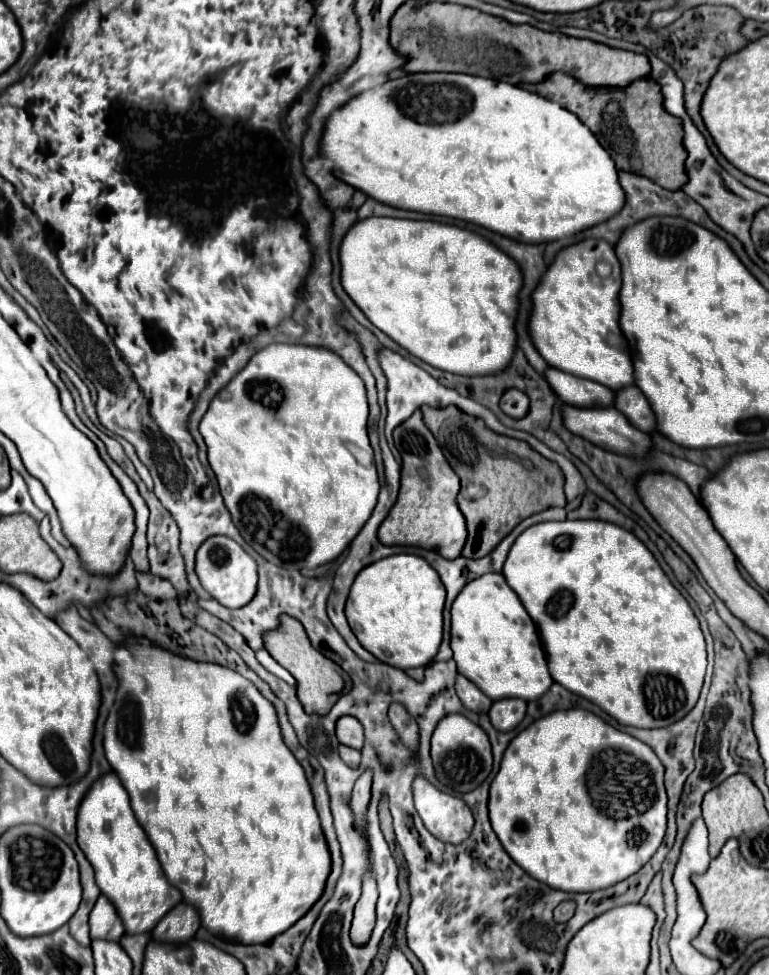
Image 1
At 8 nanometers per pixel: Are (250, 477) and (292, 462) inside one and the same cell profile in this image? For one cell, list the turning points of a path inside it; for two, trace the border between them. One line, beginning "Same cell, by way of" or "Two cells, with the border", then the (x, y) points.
Same cell, by way of (272, 478)

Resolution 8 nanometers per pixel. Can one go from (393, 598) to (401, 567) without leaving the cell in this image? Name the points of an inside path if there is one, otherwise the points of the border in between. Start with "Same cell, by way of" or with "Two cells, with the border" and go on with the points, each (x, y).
Same cell, by way of (402, 594)

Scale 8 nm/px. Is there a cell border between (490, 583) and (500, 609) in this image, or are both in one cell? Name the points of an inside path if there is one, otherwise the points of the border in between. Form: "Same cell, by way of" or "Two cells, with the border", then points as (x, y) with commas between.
Same cell, by way of (497, 596)

